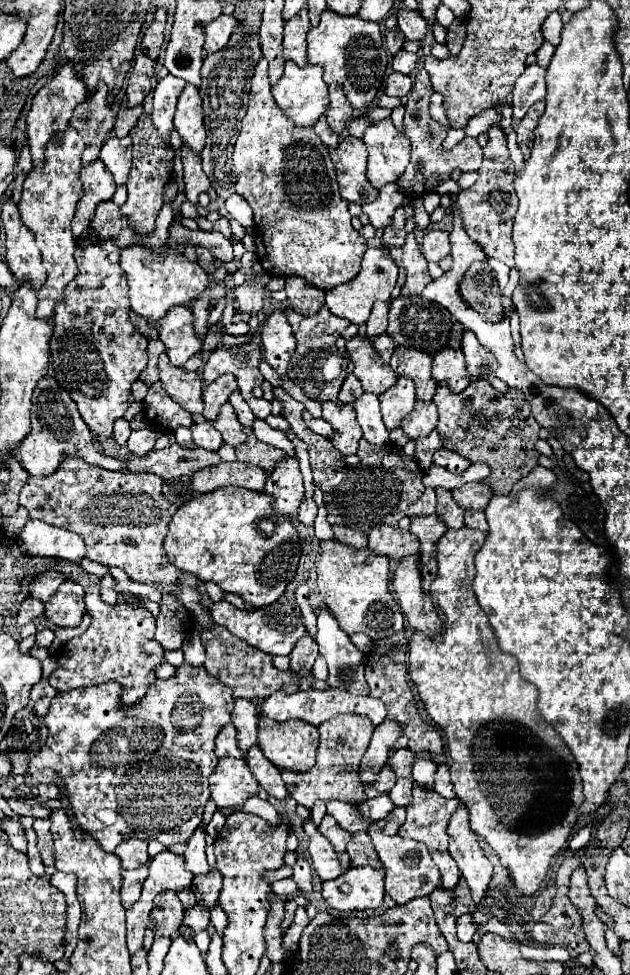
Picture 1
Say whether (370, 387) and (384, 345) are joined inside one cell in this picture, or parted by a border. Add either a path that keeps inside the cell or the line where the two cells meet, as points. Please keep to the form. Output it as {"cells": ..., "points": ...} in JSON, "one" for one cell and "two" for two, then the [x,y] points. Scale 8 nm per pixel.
{"cells":"two","points":[[370,340],[370,342],[373,344],[373,347],[375,348],[375,351],[383,358],[383,361],[388,362]]}

